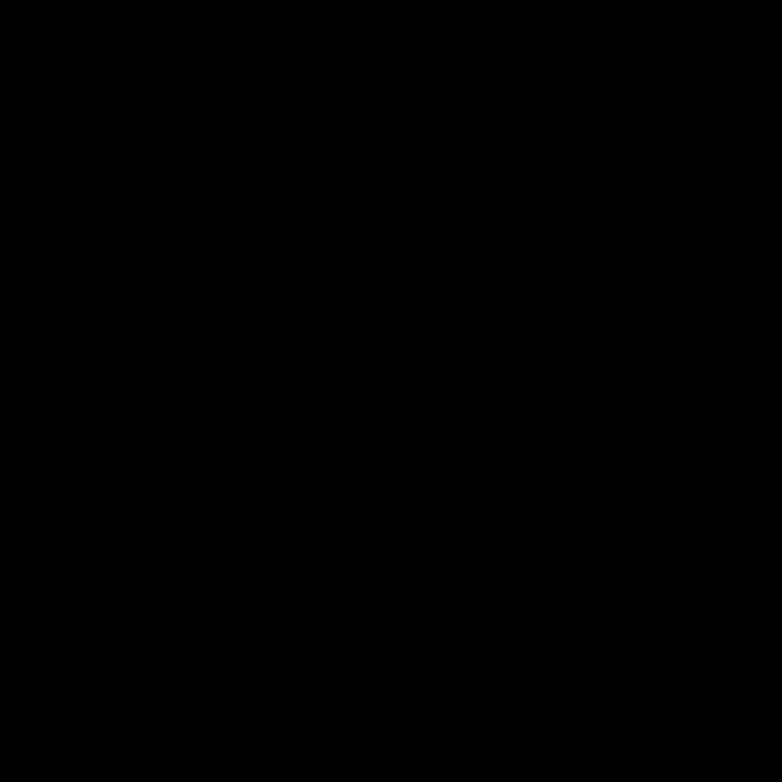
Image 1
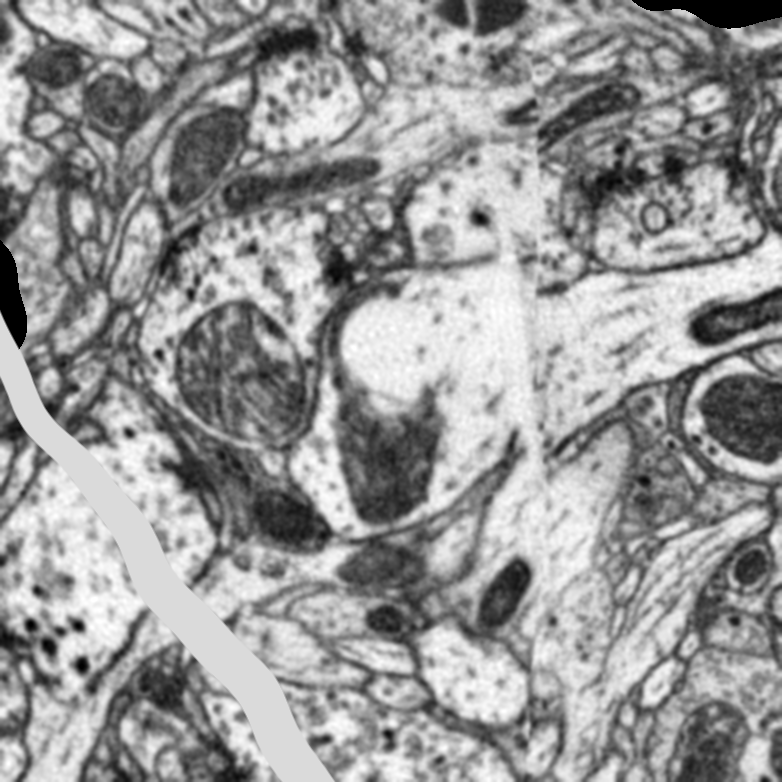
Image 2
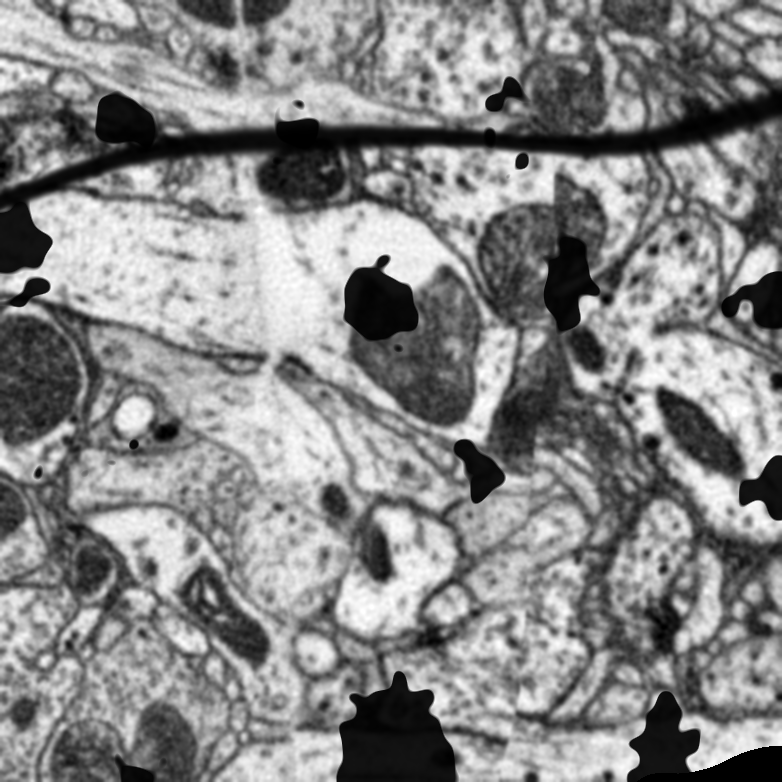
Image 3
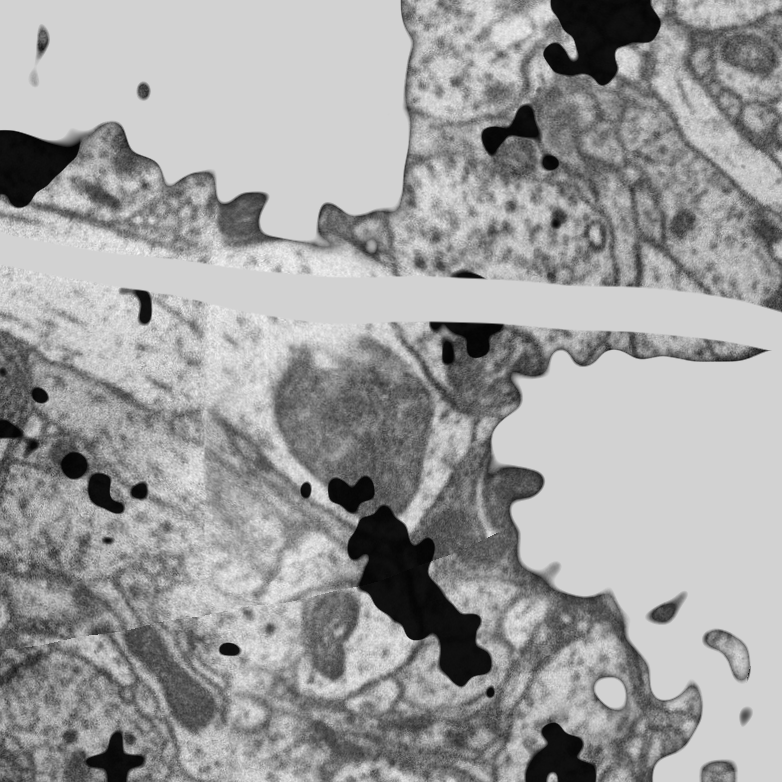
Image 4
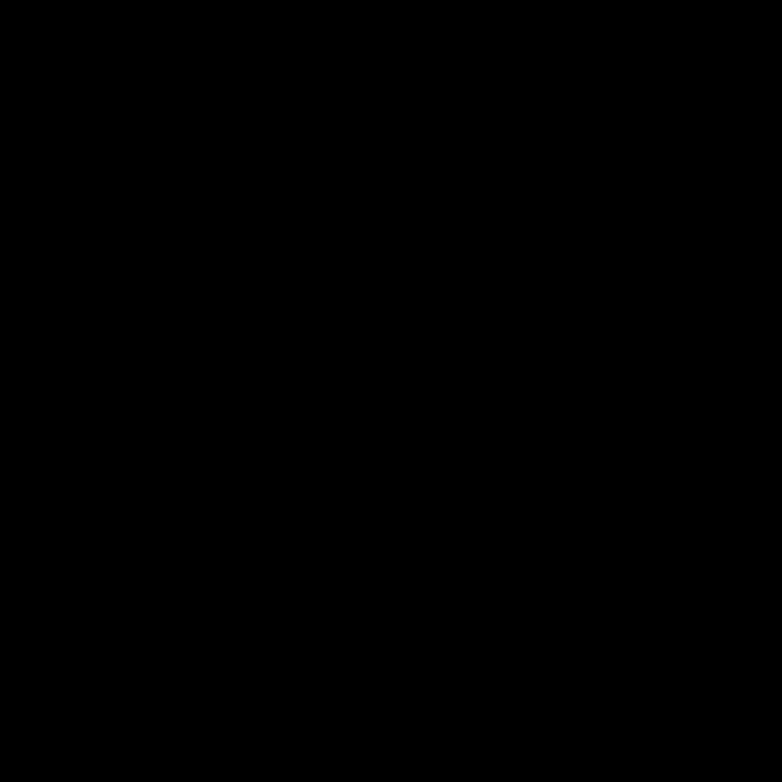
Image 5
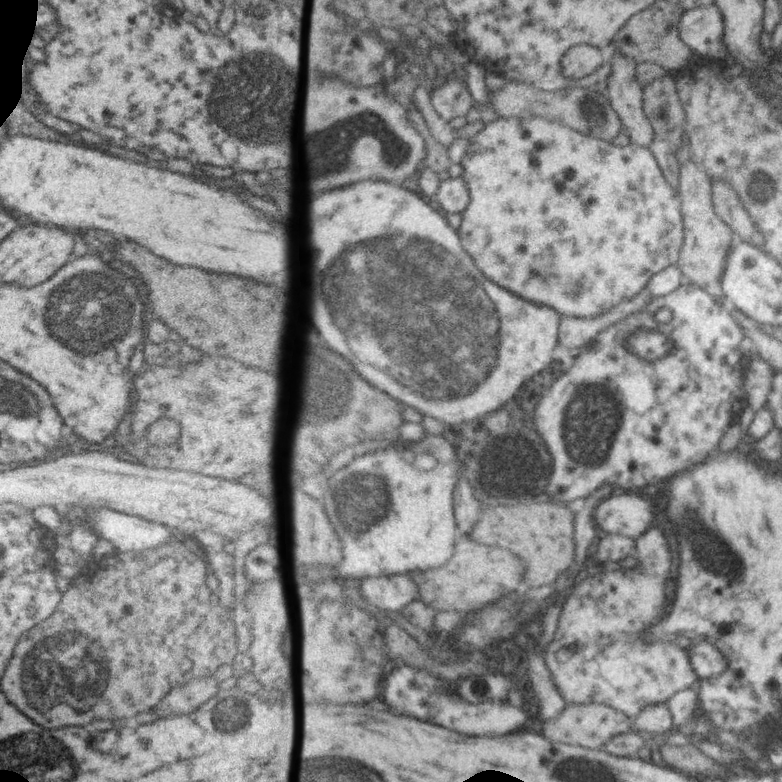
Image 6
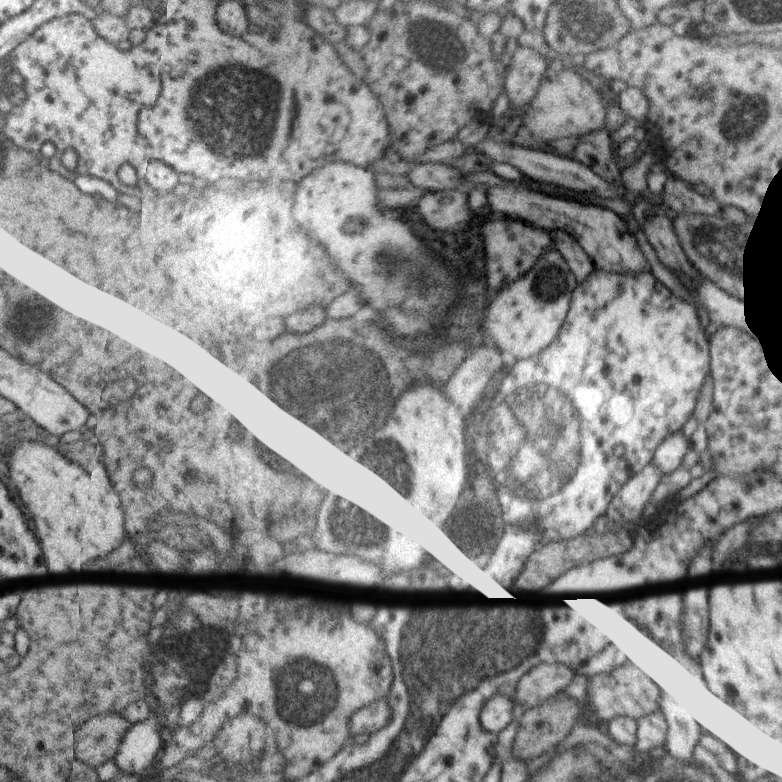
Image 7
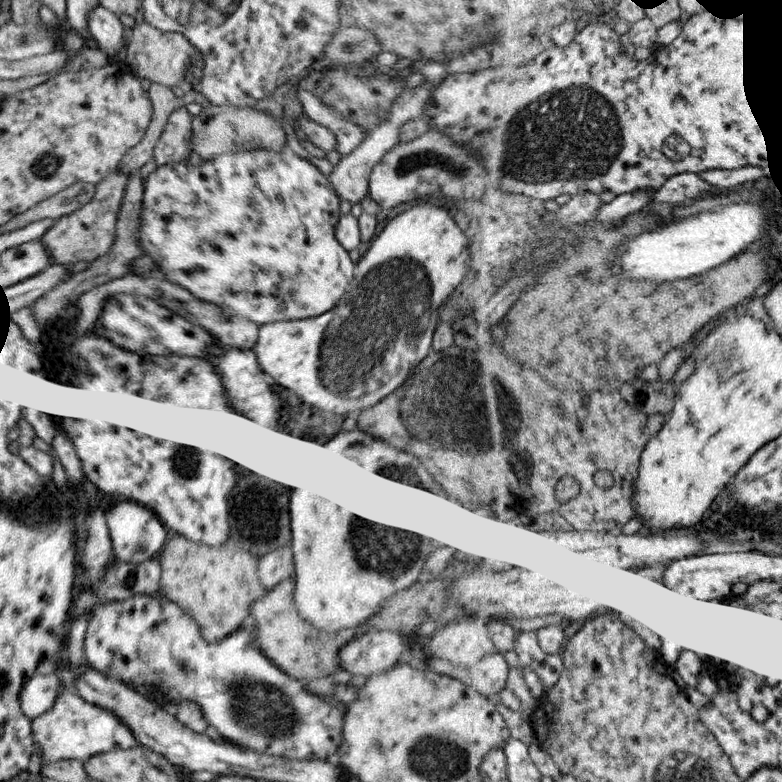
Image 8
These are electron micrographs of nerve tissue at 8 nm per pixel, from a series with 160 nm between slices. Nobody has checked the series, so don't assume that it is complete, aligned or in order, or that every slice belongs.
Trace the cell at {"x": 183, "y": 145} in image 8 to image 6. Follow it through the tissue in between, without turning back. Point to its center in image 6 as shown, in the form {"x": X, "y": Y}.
{"x": 626, "y": 95}

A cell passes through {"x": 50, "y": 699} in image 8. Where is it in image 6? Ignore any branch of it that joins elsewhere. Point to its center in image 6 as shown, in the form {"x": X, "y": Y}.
{"x": 710, "y": 662}

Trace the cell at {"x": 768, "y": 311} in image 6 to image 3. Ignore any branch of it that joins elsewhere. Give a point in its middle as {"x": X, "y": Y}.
{"x": 695, "y": 170}

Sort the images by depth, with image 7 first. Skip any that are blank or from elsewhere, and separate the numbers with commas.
7, 8, 6, 4, 3, 2

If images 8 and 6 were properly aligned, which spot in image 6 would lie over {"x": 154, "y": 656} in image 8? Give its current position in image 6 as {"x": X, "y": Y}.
{"x": 585, "y": 609}

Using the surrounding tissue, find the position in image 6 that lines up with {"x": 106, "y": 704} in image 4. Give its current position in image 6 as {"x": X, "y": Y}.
{"x": 182, "y": 602}

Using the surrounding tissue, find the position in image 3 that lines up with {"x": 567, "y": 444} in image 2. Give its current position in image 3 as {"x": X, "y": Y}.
{"x": 233, "y": 361}

